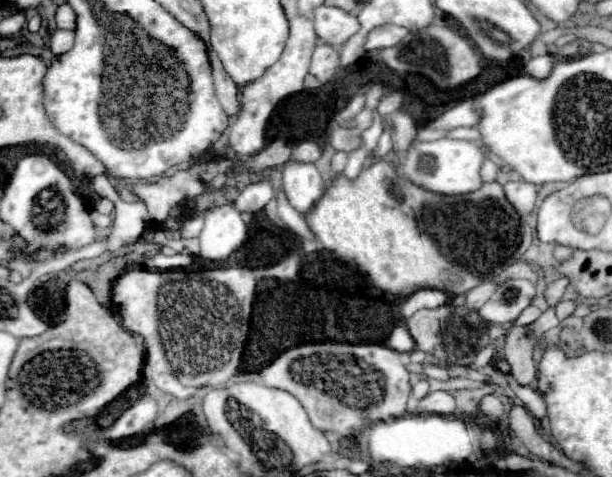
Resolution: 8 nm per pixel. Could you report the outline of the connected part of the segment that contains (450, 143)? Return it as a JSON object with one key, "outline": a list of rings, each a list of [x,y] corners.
{"outline":[[[439,138],[439,140],[431,140],[431,142],[413,140],[405,158],[409,158],[409,160],[403,162],[401,174],[405,178],[409,178],[413,184],[419,184],[431,192],[467,194],[467,192],[475,192],[475,188],[483,186],[479,170],[485,160],[485,152],[479,142],[451,140],[451,138]]]}

